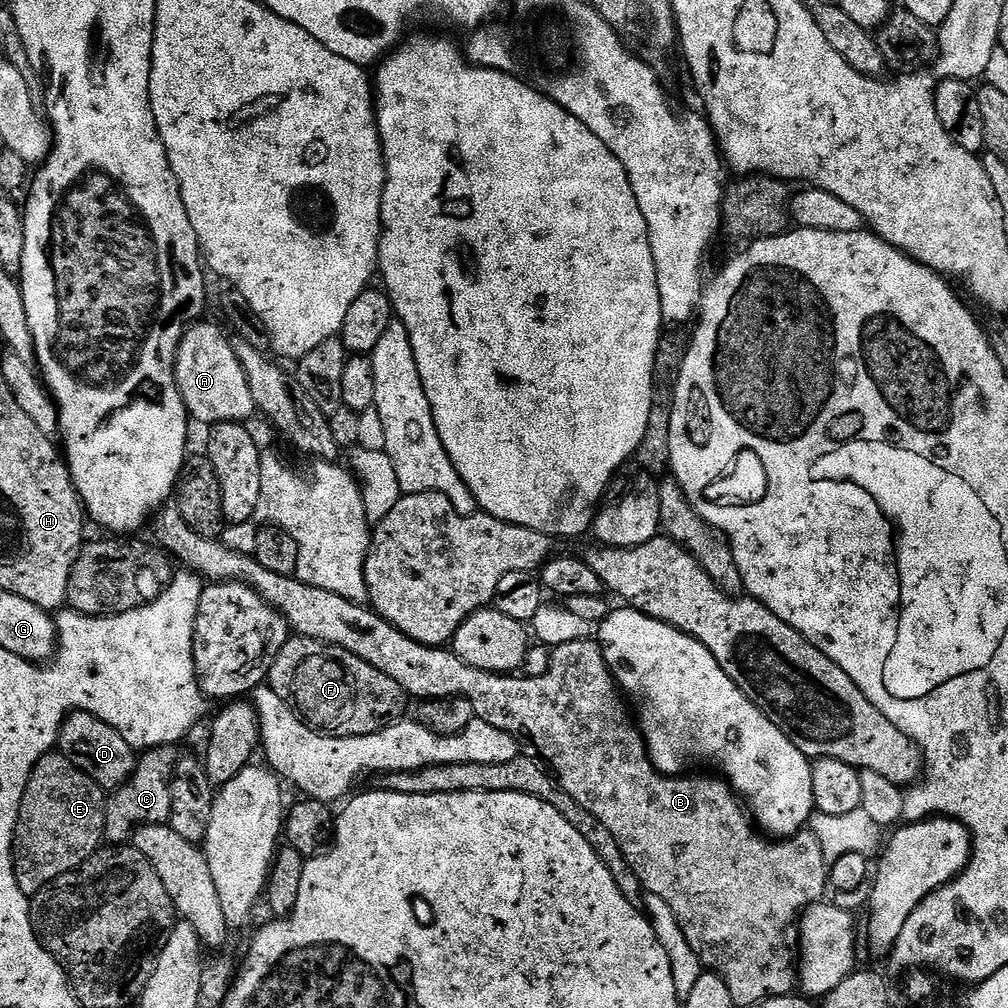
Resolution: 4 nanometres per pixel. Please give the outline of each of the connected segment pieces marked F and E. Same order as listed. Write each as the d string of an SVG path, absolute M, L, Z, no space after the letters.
M293 635L284 643L282 650L278 650L278 658L274 658L270 666L266 684L274 690L274 694L278 694L278 698L286 701L300 715L305 724L317 732L323 732L325 736L374 734L381 732L383 728L389 728L405 715L406 693L402 686L398 686L398 682L394 682L394 678L386 678L382 670L374 670L370 662L362 662L362 658L346 650L332 644L320 644L305 636Z
M53 750L48 755L42 757L36 763L34 770L30 774L30 778L26 782L26 790L24 797L20 803L20 817L16 823L16 837L12 843L12 861L14 862L14 870L16 871L16 881L18 886L24 891L29 898L36 895L38 890L42 890L50 882L54 882L54 878L62 878L62 874L70 874L70 870L74 870L78 866L82 866L82 862L89 860L94 853L99 852L104 839L104 813L106 811L106 792L94 783L89 776L82 770L78 770L78 766L74 766L74 762L67 760L65 756L60 755L59 751Z

